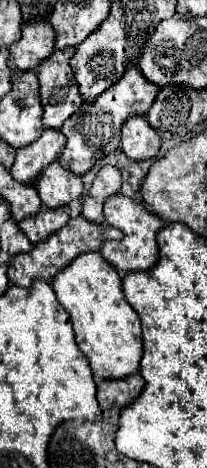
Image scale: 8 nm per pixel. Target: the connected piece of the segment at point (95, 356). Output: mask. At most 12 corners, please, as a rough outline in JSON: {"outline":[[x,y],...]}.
{"outline":[[95,252],[51,280],[95,378],[139,370],[141,320]]}

